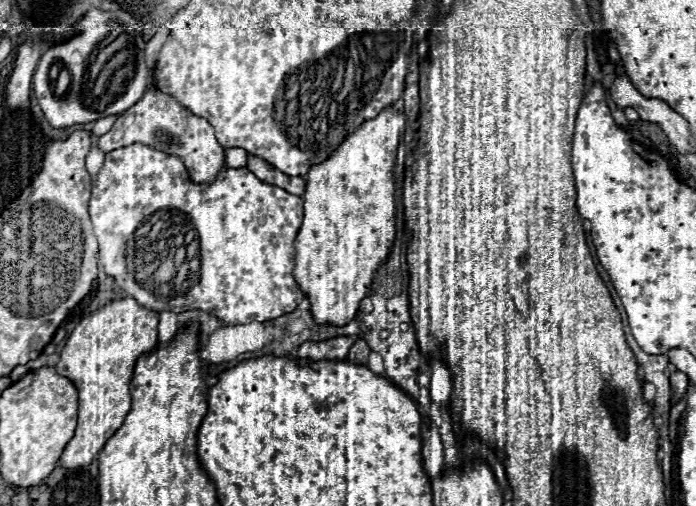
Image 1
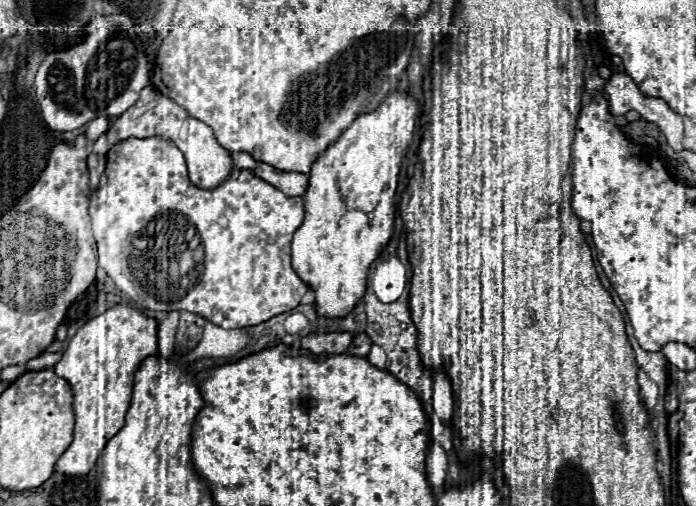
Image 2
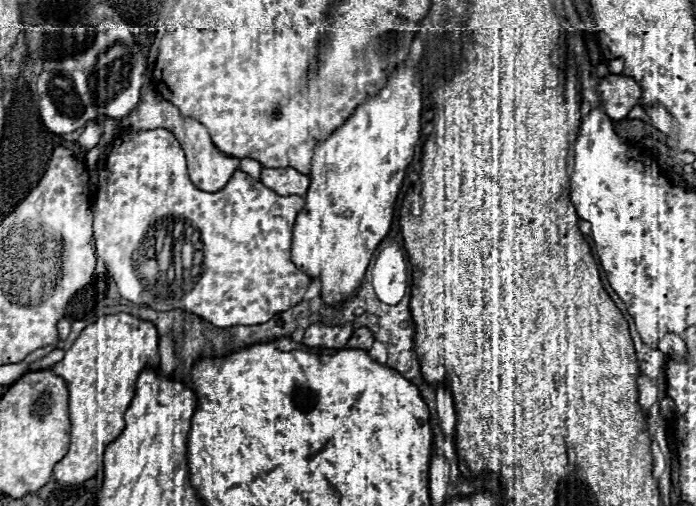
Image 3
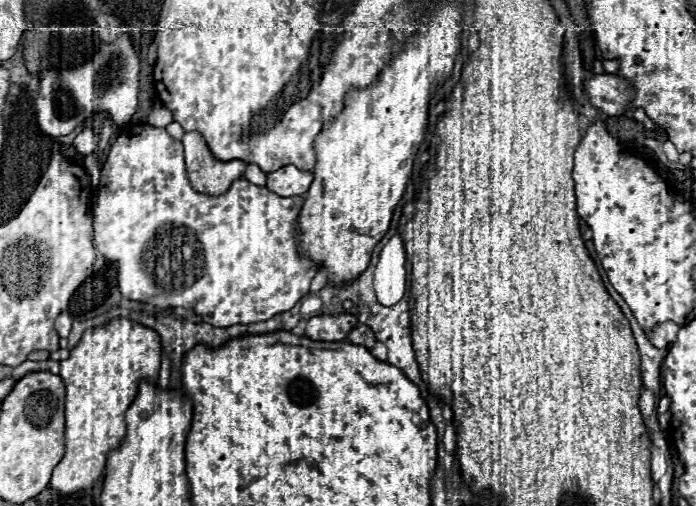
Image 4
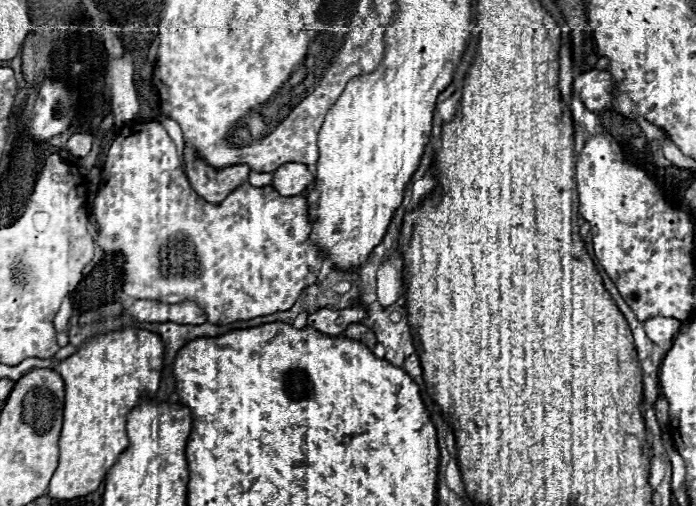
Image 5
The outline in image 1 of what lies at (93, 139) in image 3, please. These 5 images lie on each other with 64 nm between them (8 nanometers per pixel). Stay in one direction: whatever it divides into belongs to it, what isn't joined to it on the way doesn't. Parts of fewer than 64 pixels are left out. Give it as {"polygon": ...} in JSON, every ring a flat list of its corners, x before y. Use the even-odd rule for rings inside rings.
{"polygon":[[110,114,110,116,104,116,104,118,96,120,96,122,94,122,94,128,92,128,92,134,94,134,94,136,102,136,104,132,108,132,108,130,112,128,112,124,116,122,118,116,120,116,120,114]]}

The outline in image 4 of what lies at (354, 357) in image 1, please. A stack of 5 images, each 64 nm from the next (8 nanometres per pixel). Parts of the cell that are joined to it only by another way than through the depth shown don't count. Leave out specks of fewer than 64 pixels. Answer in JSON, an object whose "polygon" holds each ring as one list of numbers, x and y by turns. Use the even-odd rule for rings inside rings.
{"polygon":[[358,326,354,328,348,338,346,338,350,344,358,344,358,346,366,346,366,348,372,348,376,344,376,336,374,332,368,328,368,326]]}

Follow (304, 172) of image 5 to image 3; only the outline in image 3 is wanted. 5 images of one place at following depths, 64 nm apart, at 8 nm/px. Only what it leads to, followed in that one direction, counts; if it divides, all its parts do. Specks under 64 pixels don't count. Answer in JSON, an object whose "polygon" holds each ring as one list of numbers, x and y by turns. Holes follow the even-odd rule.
{"polygon":[[262,168,260,180,280,196,302,196,310,186,310,178,294,168]]}

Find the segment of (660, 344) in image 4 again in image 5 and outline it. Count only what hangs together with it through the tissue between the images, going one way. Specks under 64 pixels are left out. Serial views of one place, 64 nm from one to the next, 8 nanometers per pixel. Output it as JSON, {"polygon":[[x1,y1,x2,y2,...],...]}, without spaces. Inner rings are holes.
{"polygon":[[656,316,656,318,650,318,644,322,644,330,654,344,662,344,662,342,674,338,674,334,680,330,680,322,676,318]]}

